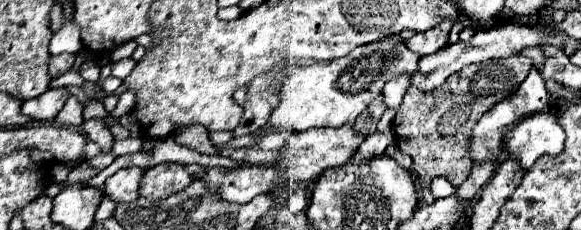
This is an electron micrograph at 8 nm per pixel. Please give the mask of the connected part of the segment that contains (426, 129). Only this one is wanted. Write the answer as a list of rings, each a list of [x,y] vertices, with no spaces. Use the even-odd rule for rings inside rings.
[[[513,55],[507,59],[491,59],[469,65],[463,71],[449,75],[445,85],[431,93],[423,93],[417,87],[407,89],[403,103],[393,119],[393,131],[399,149],[411,155],[413,159],[413,171],[421,181],[423,199],[427,205],[435,201],[429,189],[435,177],[445,177],[455,187],[459,187],[469,177],[471,159],[467,159],[467,147],[463,147],[463,143],[471,139],[473,125],[495,103],[511,95],[511,91],[517,91],[519,83],[523,83],[531,67],[533,67],[531,59],[523,55]]]

